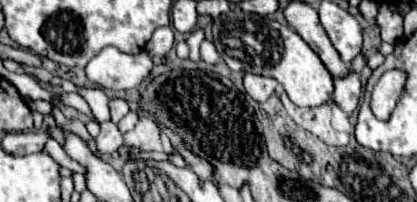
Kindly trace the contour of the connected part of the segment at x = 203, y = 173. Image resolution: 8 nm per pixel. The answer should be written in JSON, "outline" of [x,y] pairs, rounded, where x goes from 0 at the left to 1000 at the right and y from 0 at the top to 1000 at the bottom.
{"outline":[[[436,713],[436,733],[422,723],[417,743],[422,743],[422,762],[432,762],[451,802],[451,822],[480,881],[480,911],[489,911],[499,891],[513,901],[513,832],[508,832],[508,812],[499,812],[499,792],[480,792],[480,772],[470,772],[456,733],[446,733],[446,713]]]}

